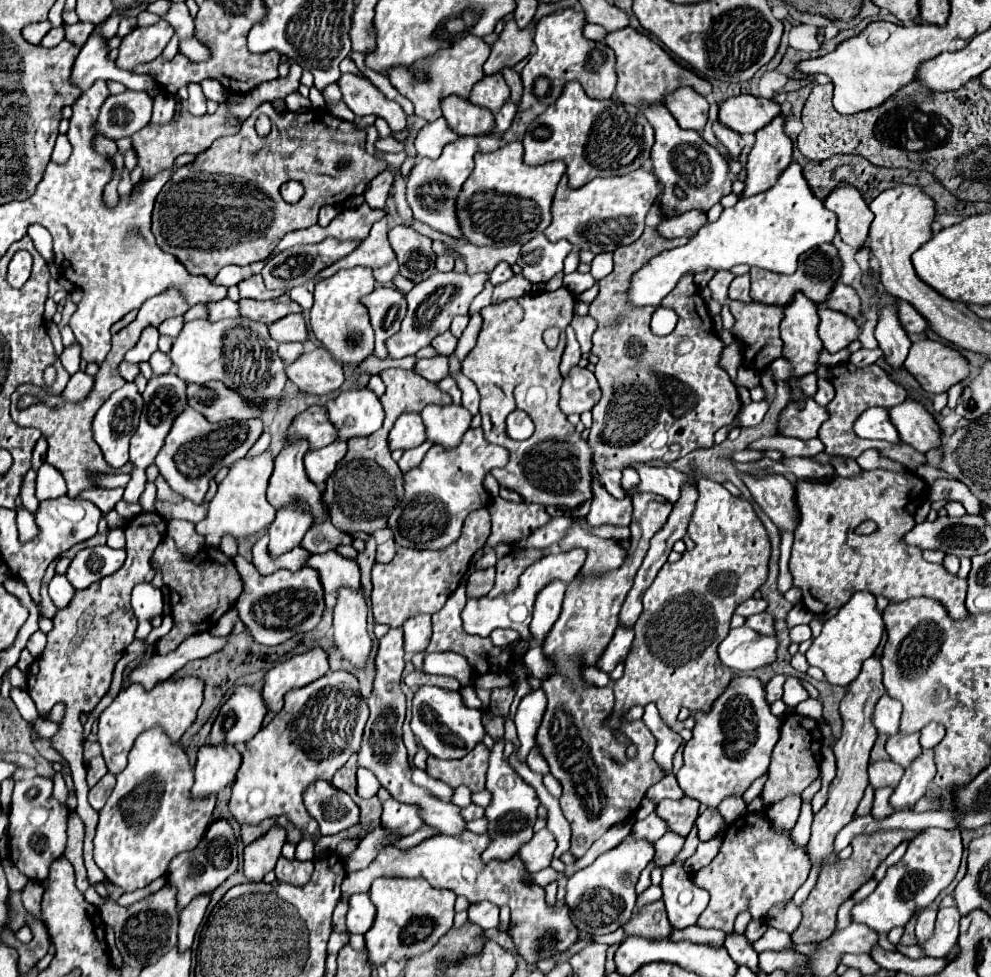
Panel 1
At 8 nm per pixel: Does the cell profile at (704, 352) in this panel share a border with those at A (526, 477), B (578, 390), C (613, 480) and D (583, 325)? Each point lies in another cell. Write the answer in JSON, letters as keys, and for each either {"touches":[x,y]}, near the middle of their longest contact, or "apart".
{"A":{"touches":[591,450]},"B":{"touches":[600,389]},"C":{"touches":[610,468]},"D":{"touches":[594,330]}}

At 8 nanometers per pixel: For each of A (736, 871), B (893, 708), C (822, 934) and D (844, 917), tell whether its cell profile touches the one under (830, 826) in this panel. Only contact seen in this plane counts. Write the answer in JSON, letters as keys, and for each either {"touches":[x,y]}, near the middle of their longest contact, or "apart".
{"A":{"touches":[807,857]},"B":{"touches":[872,713]},"C":{"touches":[828,862]},"D":"apart"}

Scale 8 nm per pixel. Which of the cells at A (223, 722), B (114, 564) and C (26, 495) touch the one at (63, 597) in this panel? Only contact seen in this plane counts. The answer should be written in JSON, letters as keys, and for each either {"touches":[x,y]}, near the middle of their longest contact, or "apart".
{"A":"apart","B":{"touches":[69,581]},"C":"apart"}

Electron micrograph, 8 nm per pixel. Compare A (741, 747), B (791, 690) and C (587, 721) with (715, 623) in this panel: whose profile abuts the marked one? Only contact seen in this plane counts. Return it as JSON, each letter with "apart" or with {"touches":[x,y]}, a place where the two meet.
{"A":{"touches":[715,699]},"B":"apart","C":{"touches":[611,712]}}

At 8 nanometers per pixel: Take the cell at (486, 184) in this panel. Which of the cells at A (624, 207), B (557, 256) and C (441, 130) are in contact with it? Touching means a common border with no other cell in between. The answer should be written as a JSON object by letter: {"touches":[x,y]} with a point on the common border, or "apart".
{"A":{"touches":[551,203]},"B":{"touches":[532,238]},"C":"apart"}

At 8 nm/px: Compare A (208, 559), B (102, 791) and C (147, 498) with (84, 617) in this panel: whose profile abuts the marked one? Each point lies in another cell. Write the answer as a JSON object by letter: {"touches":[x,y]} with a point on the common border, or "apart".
{"A":{"touches":[153,551]},"B":{"touches":[90,802]},"C":{"touches":[148,512]}}

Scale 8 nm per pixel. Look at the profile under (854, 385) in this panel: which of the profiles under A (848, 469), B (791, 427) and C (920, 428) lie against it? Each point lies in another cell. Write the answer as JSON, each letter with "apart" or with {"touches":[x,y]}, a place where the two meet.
{"A":{"touches":[844,457]},"B":{"touches":[823,421]},"C":{"touches":[912,447]}}

